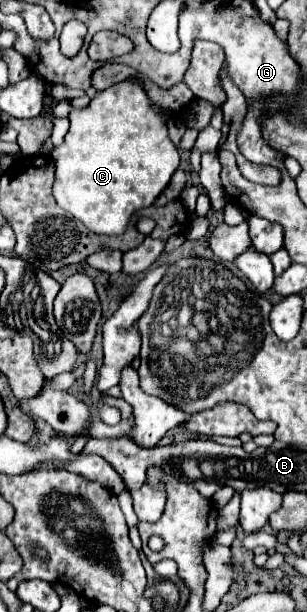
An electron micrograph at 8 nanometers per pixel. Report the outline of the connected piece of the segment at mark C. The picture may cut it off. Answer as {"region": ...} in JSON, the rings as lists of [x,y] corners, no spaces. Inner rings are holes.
{"region":[[[129,81],[117,83],[101,93],[83,109],[69,113],[71,129],[65,143],[55,147],[51,157],[57,167],[53,195],[59,207],[79,219],[89,231],[97,235],[125,233],[135,211],[155,205],[157,197],[169,185],[171,175],[179,167],[179,151],[167,135],[167,125],[159,113],[149,107],[149,99],[139,85]]]}

